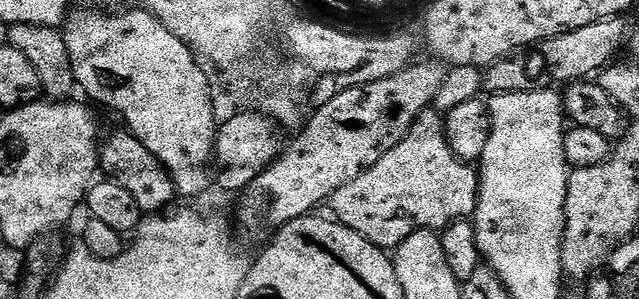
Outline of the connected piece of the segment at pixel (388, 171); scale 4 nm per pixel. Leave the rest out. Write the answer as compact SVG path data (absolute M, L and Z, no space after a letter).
M421 117L394 148L386 151L386 155L374 163L374 167L364 170L358 179L346 183L346 187L342 187L330 199L331 216L335 220L382 250L395 250L417 229L443 231L456 221L471 218L476 212L476 202L480 195L477 170L469 162L456 157L448 145L445 130L439 124L436 126L430 117Z

